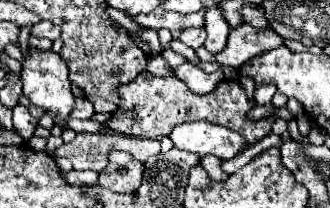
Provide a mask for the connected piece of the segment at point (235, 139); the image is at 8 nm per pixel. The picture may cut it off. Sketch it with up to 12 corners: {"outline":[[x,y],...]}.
{"outline":[[210,122],[180,124],[170,138],[198,156],[234,158],[248,146]]}

